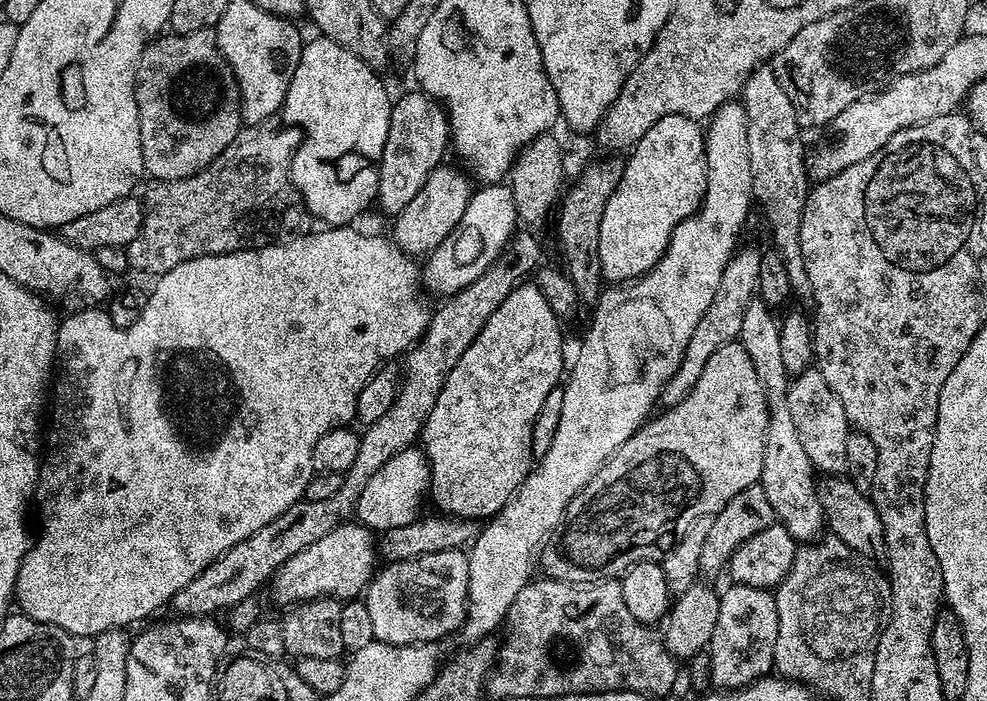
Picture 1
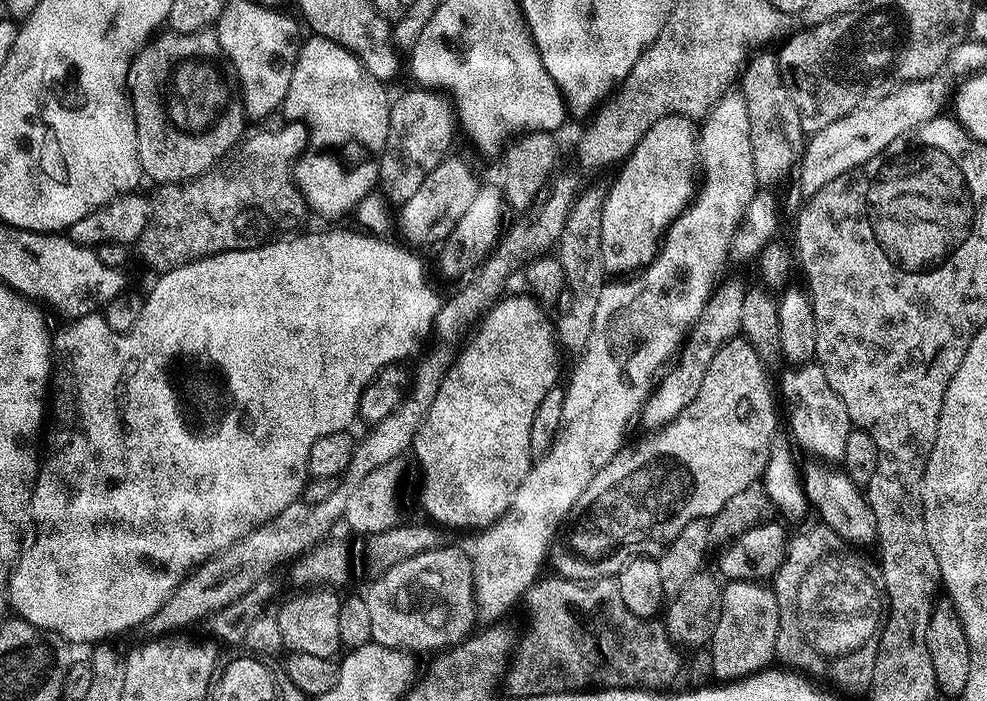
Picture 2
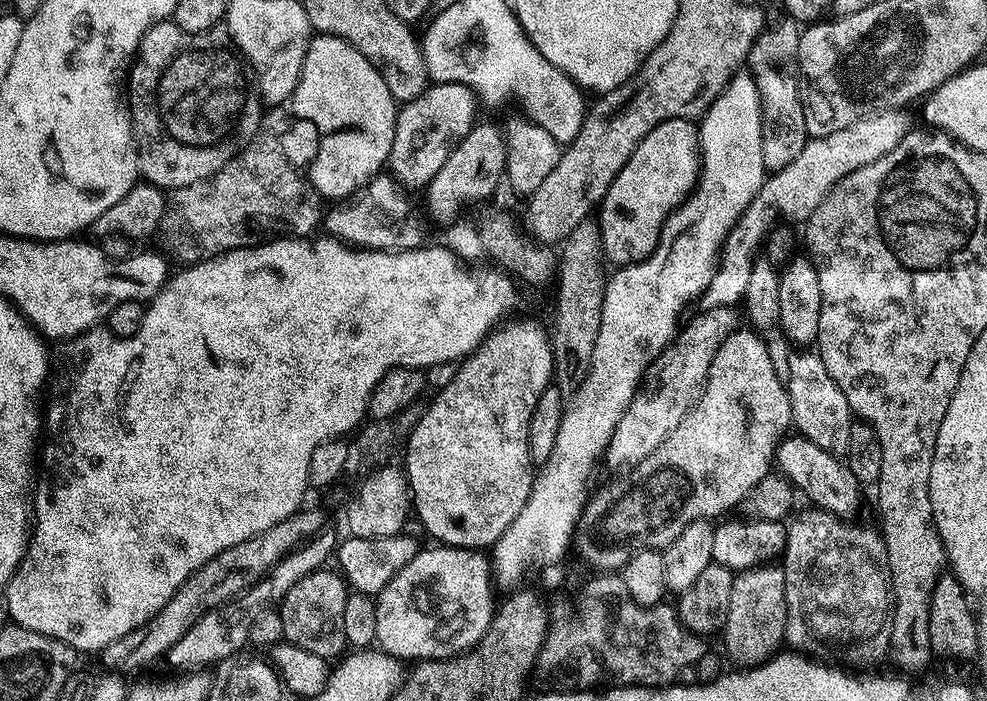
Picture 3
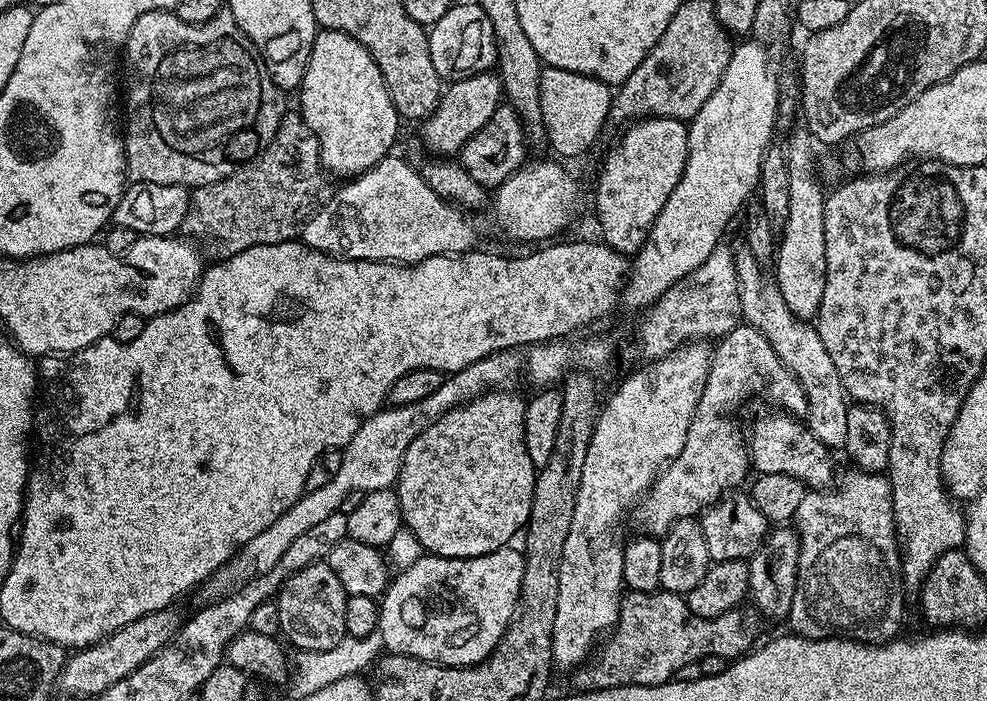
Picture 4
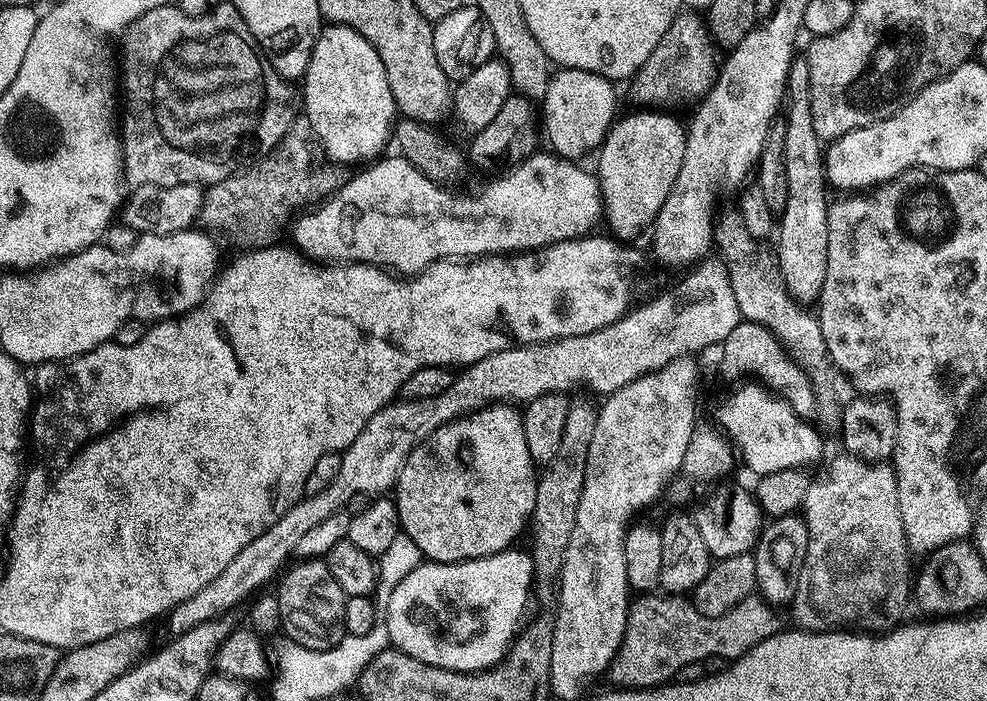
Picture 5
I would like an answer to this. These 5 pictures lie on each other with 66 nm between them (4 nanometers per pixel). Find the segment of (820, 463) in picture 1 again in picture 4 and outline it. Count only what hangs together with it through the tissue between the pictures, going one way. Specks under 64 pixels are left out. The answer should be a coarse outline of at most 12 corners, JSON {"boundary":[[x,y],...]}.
{"boundary":[[751,253],[735,257],[743,323],[798,378],[806,423],[846,442],[846,399],[818,330]]}

